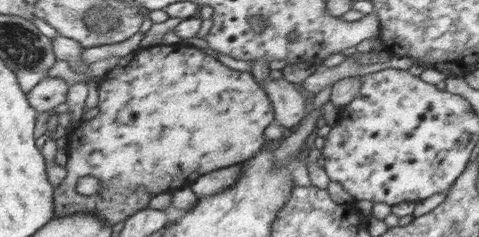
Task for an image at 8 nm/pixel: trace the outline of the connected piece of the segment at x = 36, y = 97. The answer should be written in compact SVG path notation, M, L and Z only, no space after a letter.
M44 78L30 93L30 103L40 113L52 111L59 104L66 103L69 85L62 78Z

